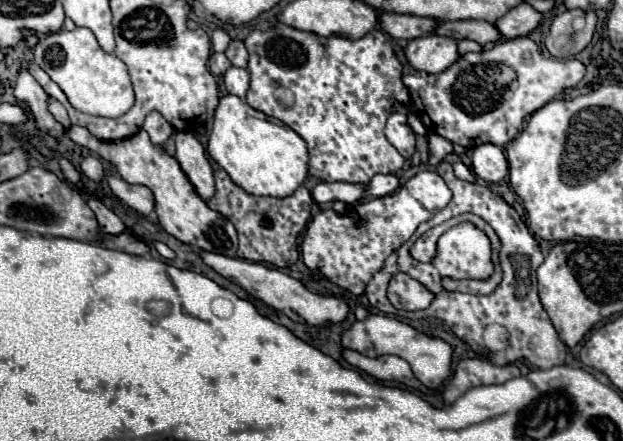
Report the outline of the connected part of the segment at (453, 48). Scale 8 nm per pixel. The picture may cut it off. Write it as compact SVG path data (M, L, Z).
M436 34L410 40L404 52L408 62L416 70L428 74L438 74L440 70L446 70L452 62L456 62L456 58L460 58L458 42L454 38L436 36Z

